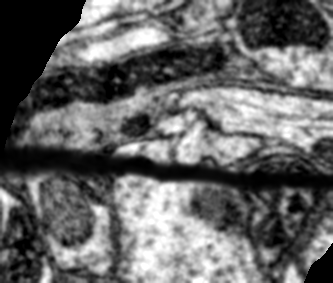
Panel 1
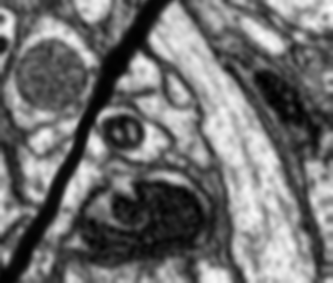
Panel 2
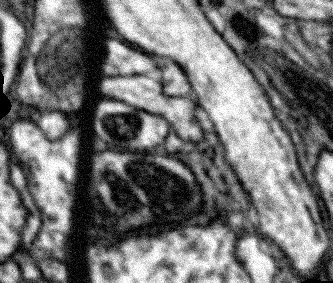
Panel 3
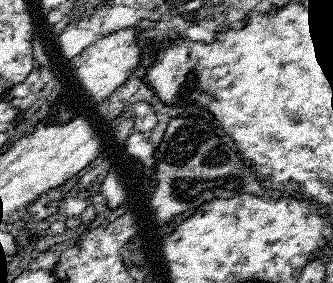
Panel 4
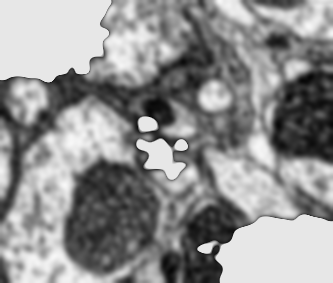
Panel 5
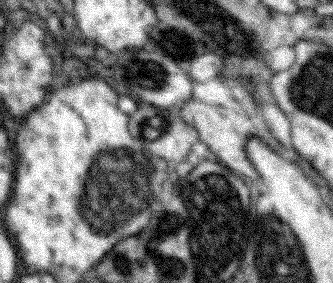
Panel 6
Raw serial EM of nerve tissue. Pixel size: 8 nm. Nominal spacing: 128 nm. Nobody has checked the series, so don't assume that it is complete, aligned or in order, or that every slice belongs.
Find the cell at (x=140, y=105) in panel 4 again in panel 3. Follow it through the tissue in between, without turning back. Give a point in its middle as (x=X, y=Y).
(x=176, y=147)

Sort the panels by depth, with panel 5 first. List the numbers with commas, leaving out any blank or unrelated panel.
5, 6, 1, 2, 3, 4

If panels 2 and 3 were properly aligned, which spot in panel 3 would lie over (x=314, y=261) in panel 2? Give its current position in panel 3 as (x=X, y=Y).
(x=329, y=229)

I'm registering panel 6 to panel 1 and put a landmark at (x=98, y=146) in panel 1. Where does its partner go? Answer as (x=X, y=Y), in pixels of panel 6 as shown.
(x=141, y=25)

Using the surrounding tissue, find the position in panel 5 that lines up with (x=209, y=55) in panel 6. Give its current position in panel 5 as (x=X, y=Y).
(x=208, y=90)

